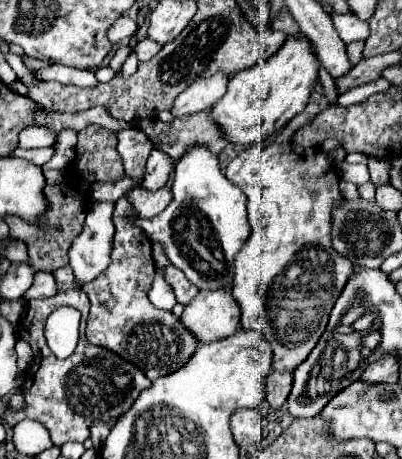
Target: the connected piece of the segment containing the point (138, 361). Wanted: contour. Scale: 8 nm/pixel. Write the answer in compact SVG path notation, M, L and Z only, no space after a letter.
M124 194L116 202L114 210L116 234L112 246L112 262L96 280L82 288L90 298L86 340L120 354L122 358L138 366L150 380L156 380L158 376L182 368L182 364L186 364L198 344L194 336L190 336L190 332L182 328L180 318L176 318L172 312L154 308L148 300L148 290L154 280L154 260L150 252L152 244L148 236L132 222L134 216L136 212L128 202L128 196Z

